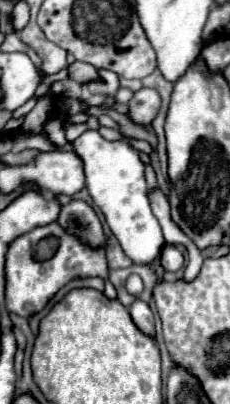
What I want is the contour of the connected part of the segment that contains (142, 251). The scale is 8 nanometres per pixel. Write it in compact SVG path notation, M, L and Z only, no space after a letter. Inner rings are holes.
M97 131L83 133L75 143L75 153L85 163L85 177L87 189L105 215L113 235L121 243L125 255L133 263L151 263L161 255L165 245L161 225L151 213L149 199L147 199L147 181L145 181L145 167L139 159L139 151L135 151L127 143L107 143Z

